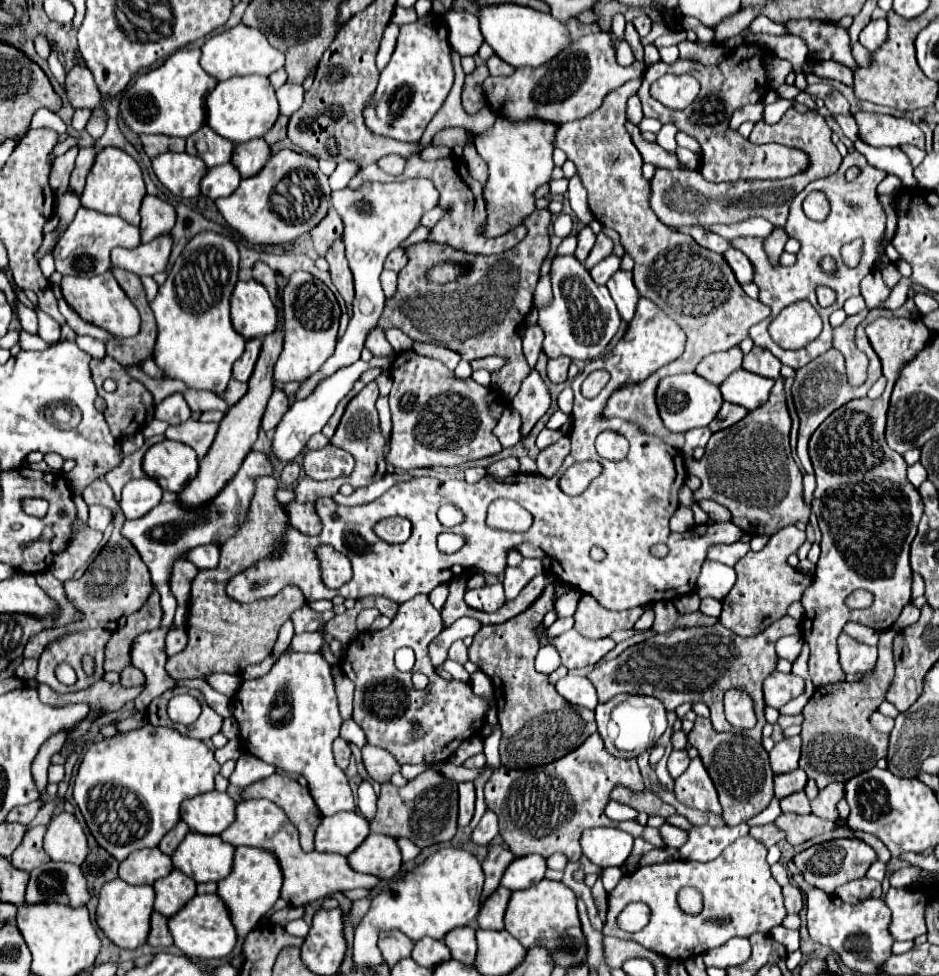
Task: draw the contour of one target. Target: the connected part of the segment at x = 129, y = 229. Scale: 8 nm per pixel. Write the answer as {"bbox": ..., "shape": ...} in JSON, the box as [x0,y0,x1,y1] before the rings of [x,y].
{"bbox":[53,208,141,278],"shape":[[[79,208],[75,220],[69,224],[65,234],[59,238],[57,246],[53,248],[53,258],[55,258],[57,272],[61,272],[63,276],[73,274],[73,276],[91,278],[91,276],[103,274],[111,268],[109,254],[115,246],[137,248],[139,244],[141,244],[141,240],[139,240],[137,226],[131,226],[129,222],[125,222],[119,216],[107,216],[107,214],[101,214],[95,210]]]}

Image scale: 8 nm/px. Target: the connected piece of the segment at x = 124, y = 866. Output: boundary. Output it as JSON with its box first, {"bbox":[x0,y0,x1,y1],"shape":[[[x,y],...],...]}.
{"bbox":[119,848,173,886],"shape":[[[147,848],[137,850],[119,866],[119,878],[127,884],[141,886],[141,884],[153,884],[155,880],[167,876],[173,870],[171,858],[163,854],[159,848]]]}

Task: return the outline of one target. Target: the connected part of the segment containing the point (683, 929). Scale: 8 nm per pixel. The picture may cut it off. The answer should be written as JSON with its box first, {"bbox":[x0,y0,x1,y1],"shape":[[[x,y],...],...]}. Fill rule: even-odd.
{"bbox":[603,836,787,960],"shape":[[[743,836],[733,842],[717,860],[711,862],[665,862],[641,866],[633,874],[625,874],[619,884],[607,894],[607,922],[603,928],[605,936],[617,936],[623,940],[633,940],[657,954],[671,960],[687,960],[699,956],[705,950],[725,944],[729,938],[743,936],[749,938],[753,932],[771,932],[787,916],[781,886],[773,880],[769,864],[765,862],[767,848],[755,842],[751,836]],[[683,886],[693,886],[703,896],[703,910],[693,916],[681,910],[677,894]],[[629,902],[645,902],[651,908],[649,926],[641,932],[627,934],[617,926],[617,914]],[[709,918],[729,918],[729,924],[715,926],[707,922]]]}

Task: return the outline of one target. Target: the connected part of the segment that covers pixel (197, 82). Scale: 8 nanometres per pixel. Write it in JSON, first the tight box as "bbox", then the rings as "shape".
{"bbox":[121,50,217,138],"shape":[[[177,50],[159,68],[141,74],[137,82],[121,94],[121,118],[137,134],[165,134],[187,138],[205,124],[205,98],[217,86],[217,80],[199,66],[201,50]]]}

